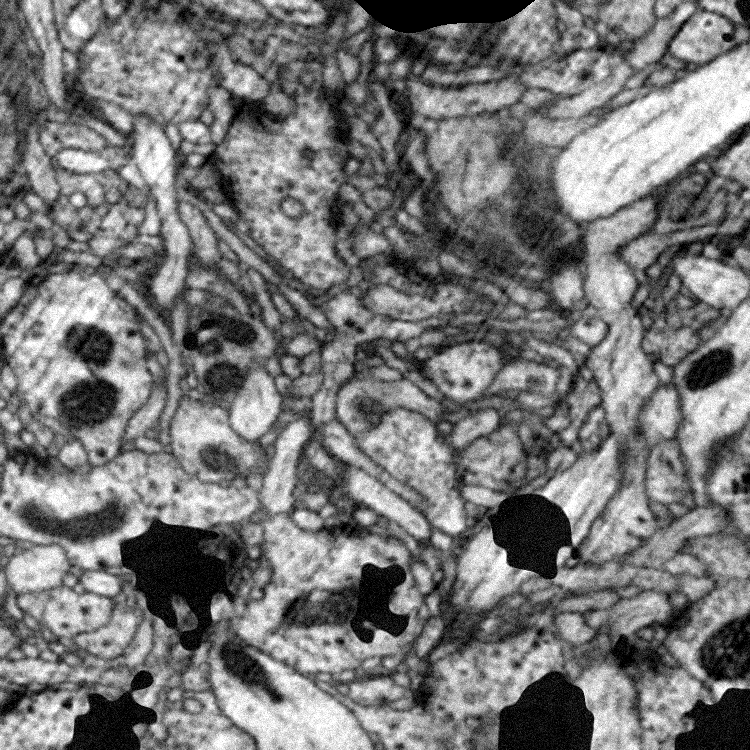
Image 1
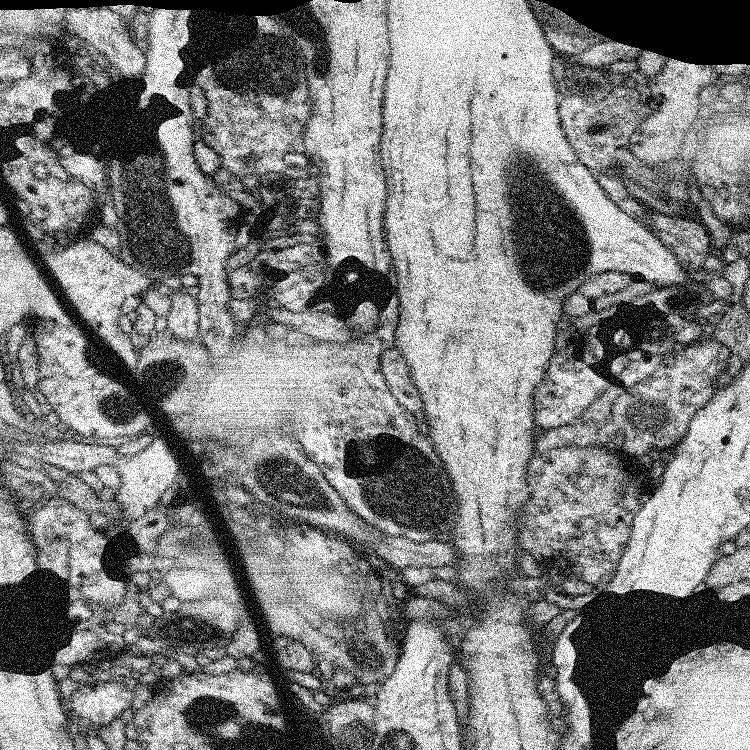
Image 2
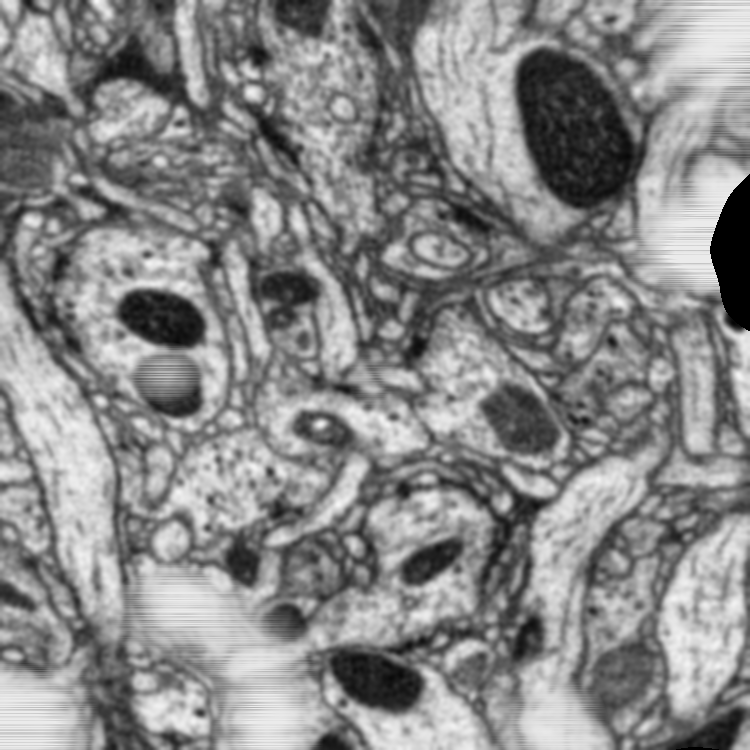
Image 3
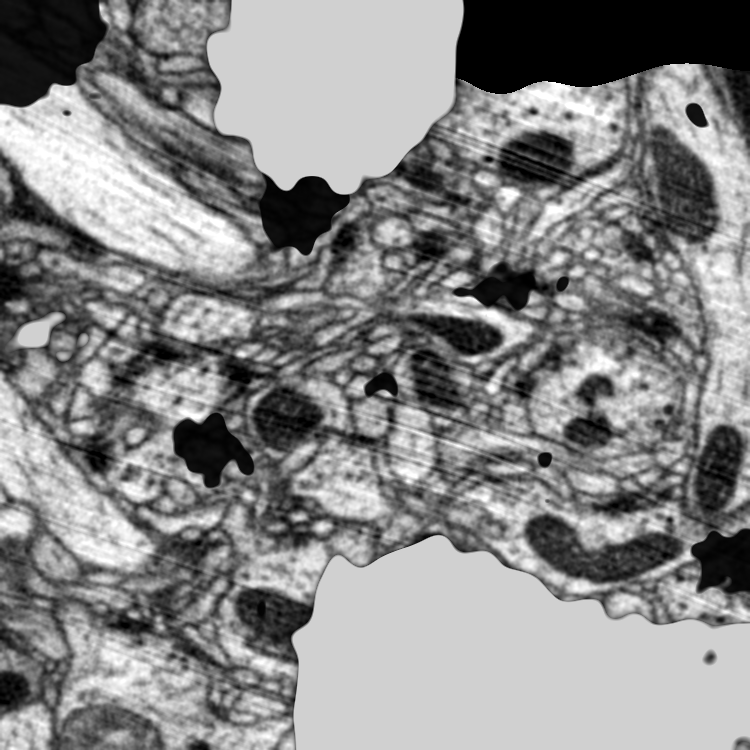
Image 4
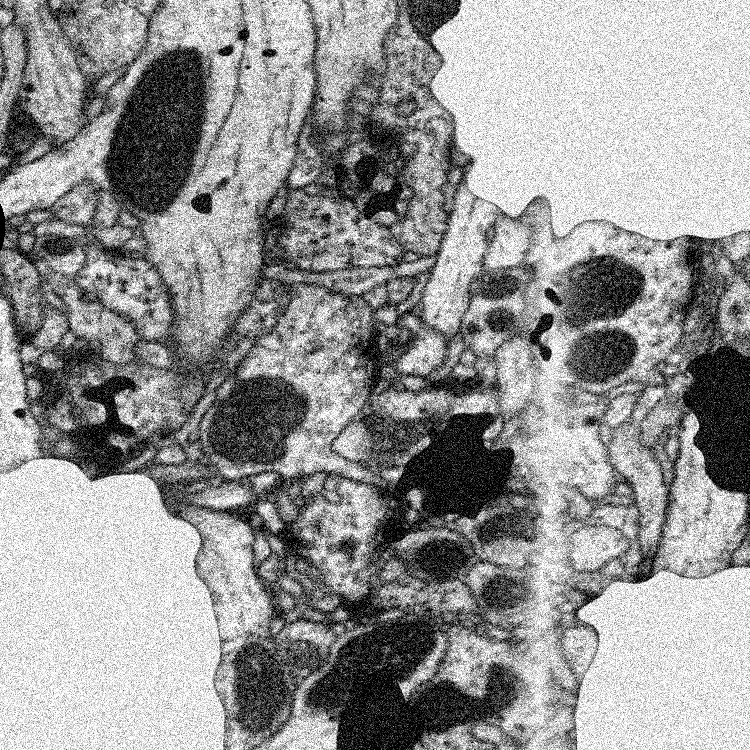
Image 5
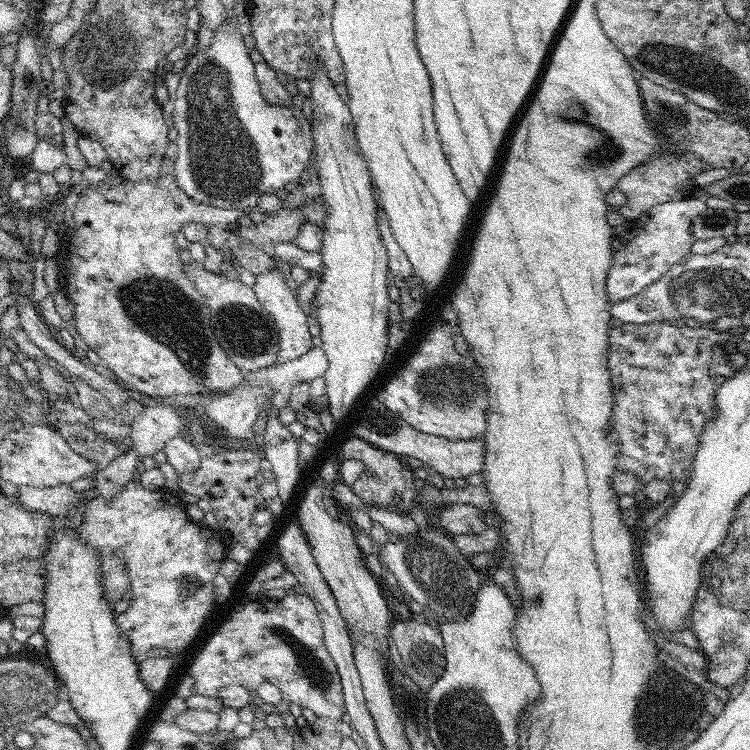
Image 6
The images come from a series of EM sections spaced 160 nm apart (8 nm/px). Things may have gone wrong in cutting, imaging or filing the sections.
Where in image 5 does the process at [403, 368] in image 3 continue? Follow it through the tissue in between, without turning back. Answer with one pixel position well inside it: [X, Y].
[427, 352]

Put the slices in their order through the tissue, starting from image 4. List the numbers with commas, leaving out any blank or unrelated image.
4, 1, 3, 5, 2, 6

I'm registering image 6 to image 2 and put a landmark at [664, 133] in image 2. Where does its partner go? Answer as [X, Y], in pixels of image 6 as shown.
[708, 26]

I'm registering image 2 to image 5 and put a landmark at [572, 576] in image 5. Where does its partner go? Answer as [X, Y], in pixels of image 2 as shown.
[125, 622]

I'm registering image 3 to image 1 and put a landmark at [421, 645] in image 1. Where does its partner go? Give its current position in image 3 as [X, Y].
[519, 592]

